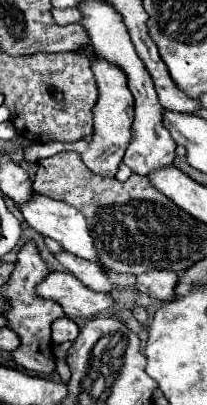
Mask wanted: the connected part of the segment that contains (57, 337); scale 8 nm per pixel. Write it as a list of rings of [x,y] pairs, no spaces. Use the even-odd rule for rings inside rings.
[[[69,317],[57,319],[53,325],[53,343],[65,343],[65,341],[75,341],[79,335],[79,327],[75,321],[71,321]]]

